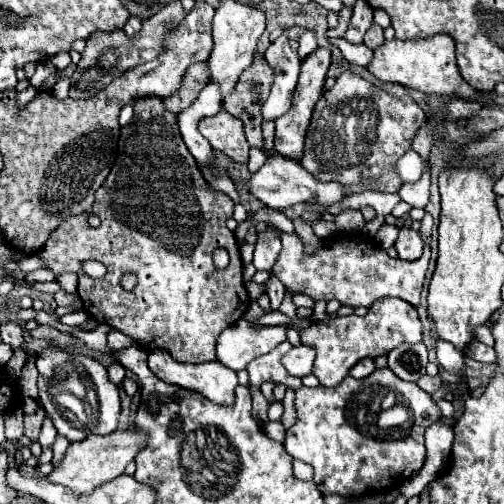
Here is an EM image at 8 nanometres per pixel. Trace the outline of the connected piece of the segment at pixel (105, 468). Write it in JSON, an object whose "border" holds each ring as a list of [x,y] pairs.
{"border":[[[134,429],[112,431],[110,435],[90,435],[80,443],[70,443],[64,461],[60,463],[60,467],[54,467],[54,471],[46,479],[68,487],[72,493],[78,493],[78,495],[92,493],[92,489],[96,485],[102,485],[102,483],[122,475],[126,465],[130,461],[134,461],[138,451],[142,451],[146,447],[146,441],[148,441],[148,437],[144,433],[136,433]]]}

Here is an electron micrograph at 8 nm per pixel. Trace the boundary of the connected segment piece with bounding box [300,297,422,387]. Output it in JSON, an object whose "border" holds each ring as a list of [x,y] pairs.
{"border":[[[380,299],[370,309],[368,315],[348,315],[348,317],[334,317],[328,321],[314,321],[308,329],[300,331],[300,341],[316,349],[314,369],[312,373],[324,387],[336,387],[364,357],[378,357],[386,355],[390,349],[398,347],[400,343],[418,343],[422,341],[422,323],[418,319],[416,309],[402,301],[402,299]]]}

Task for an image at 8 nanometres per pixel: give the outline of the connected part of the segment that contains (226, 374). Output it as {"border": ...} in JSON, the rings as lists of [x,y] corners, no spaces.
{"border":[[[154,349],[152,353],[148,353],[148,367],[162,381],[166,381],[170,385],[178,385],[178,387],[190,389],[190,391],[196,391],[196,393],[202,393],[204,397],[208,397],[210,401],[214,401],[218,405],[232,405],[232,401],[234,401],[234,387],[238,385],[238,377],[236,377],[236,373],[232,369],[226,369],[218,361],[200,363],[200,365],[180,363],[168,351]]]}

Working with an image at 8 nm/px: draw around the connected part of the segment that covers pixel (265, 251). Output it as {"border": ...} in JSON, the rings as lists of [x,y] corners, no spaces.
{"border":[[[278,229],[274,231],[262,231],[258,233],[258,241],[256,241],[256,251],[254,251],[254,259],[252,259],[252,265],[258,269],[258,271],[268,271],[272,273],[272,267],[278,259],[278,253],[280,253],[280,241],[278,241]]]}

